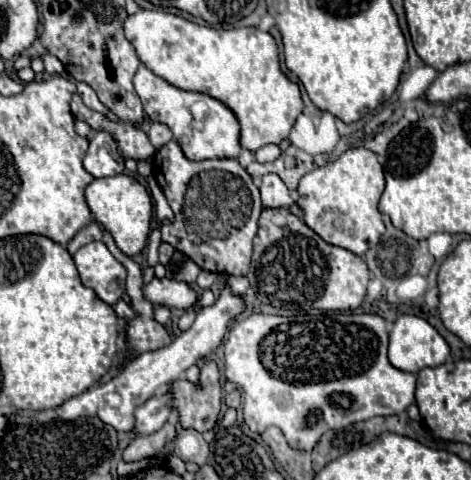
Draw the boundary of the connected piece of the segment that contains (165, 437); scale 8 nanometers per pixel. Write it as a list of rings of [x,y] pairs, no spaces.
[[[168,422],[164,424],[158,432],[150,434],[150,436],[136,436],[124,450],[122,458],[124,462],[138,462],[142,458],[152,458],[154,454],[162,452],[164,446],[176,438],[176,430],[174,426]]]

